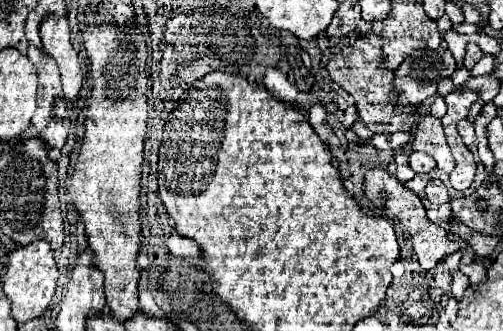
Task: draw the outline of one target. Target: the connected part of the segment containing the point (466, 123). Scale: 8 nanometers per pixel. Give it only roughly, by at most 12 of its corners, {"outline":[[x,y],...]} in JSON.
{"outline":[[464,117],[458,133],[466,147],[476,155],[478,139],[474,123]]}

